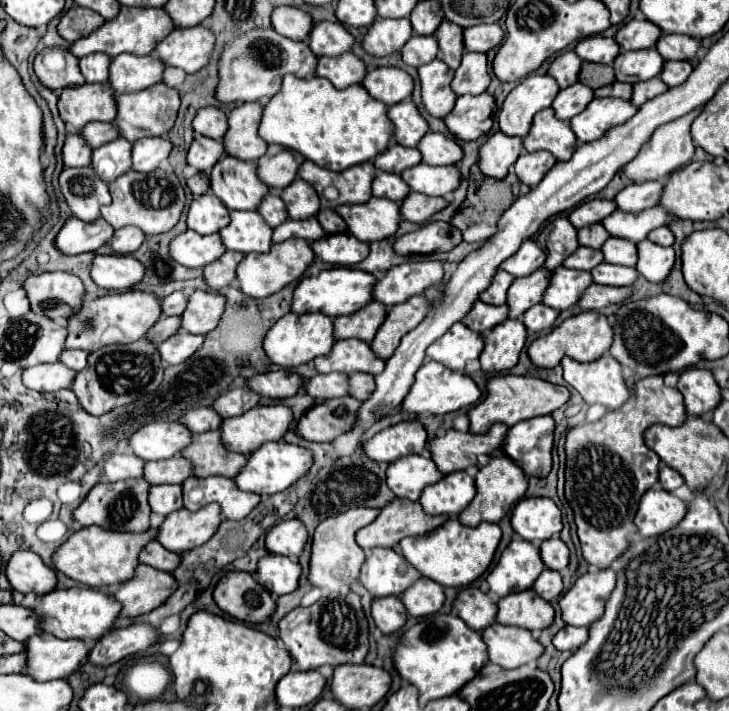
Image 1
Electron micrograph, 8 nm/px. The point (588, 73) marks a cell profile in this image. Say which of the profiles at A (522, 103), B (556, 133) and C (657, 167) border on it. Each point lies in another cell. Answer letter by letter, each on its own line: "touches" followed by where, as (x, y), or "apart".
A: apart
B: apart
C: apart

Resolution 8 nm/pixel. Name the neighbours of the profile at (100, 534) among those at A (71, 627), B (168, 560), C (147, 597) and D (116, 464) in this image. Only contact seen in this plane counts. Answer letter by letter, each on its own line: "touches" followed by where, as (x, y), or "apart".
A: touches (92, 587)
B: touches (142, 549)
C: touches (132, 575)
D: apart

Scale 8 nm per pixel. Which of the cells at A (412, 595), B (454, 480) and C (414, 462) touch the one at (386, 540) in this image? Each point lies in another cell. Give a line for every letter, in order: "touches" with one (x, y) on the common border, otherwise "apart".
A: apart
B: touches (428, 513)
C: touches (406, 498)

